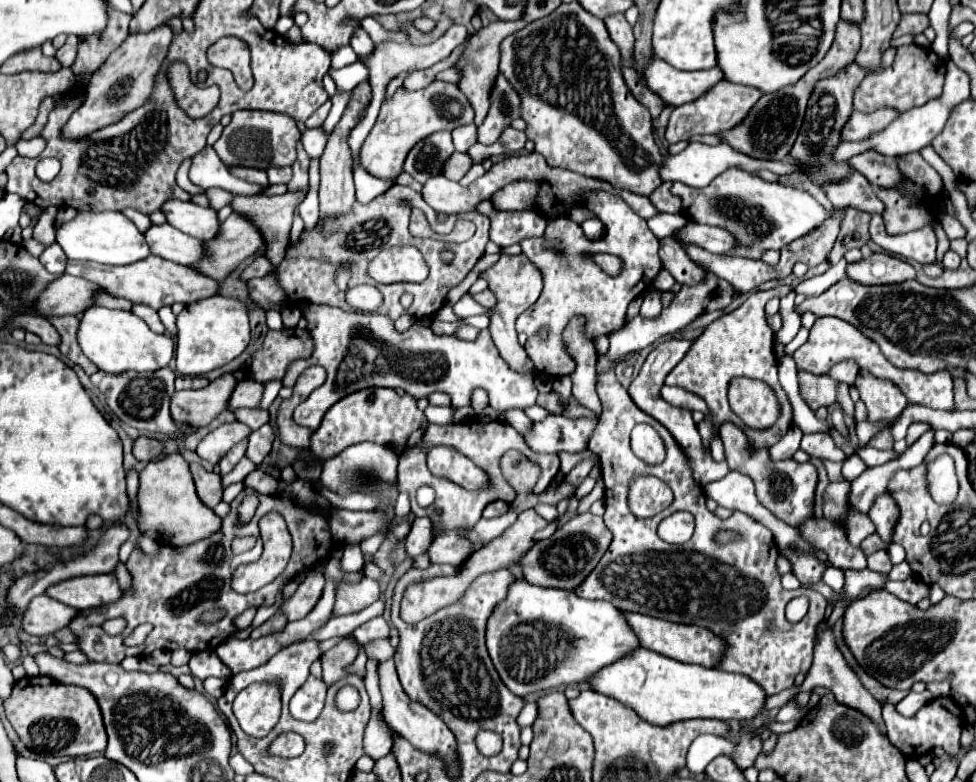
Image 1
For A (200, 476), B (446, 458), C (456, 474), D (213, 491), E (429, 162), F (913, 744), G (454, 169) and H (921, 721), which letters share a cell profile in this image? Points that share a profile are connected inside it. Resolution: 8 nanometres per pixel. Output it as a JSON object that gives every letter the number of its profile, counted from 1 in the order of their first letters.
{"A":1,"B":2,"C":2,"D":1,"E":3,"F":4,"G":5,"H":4}

